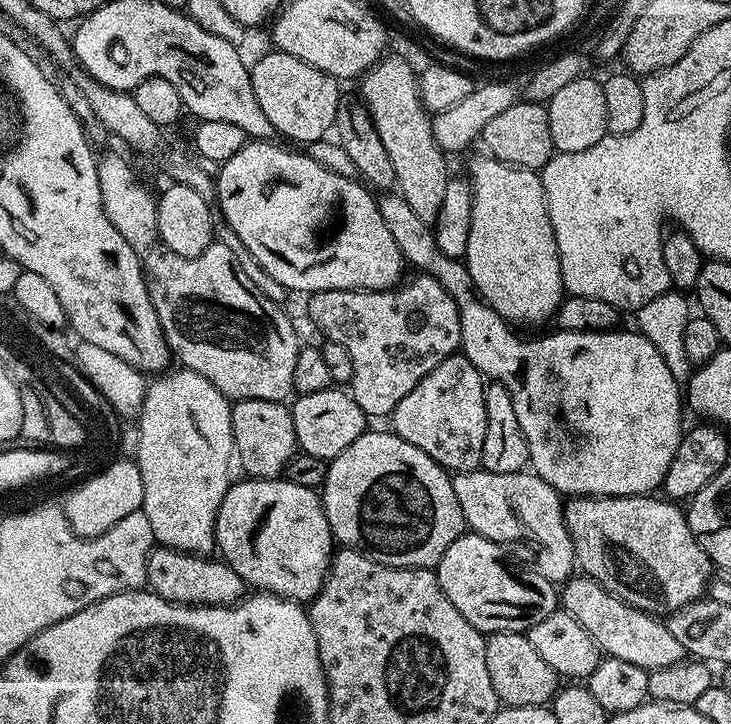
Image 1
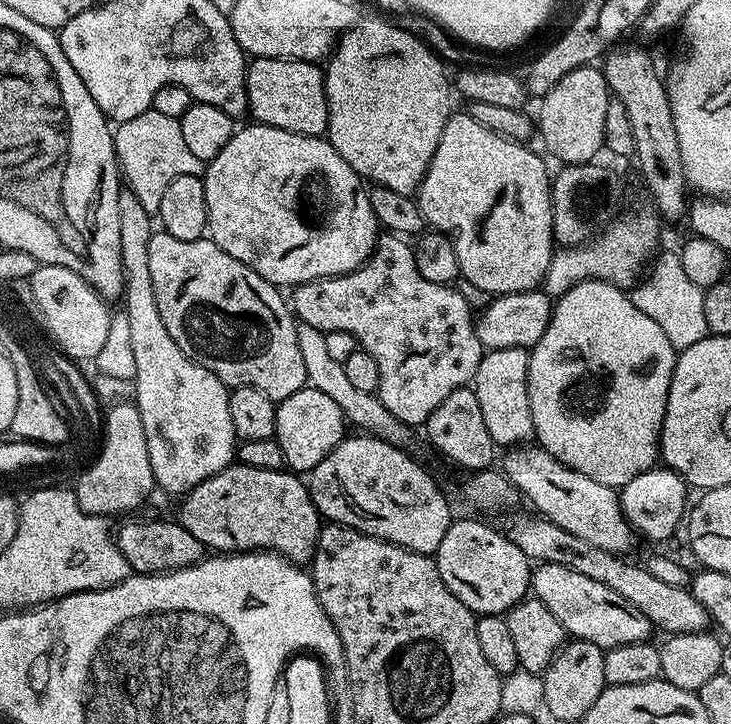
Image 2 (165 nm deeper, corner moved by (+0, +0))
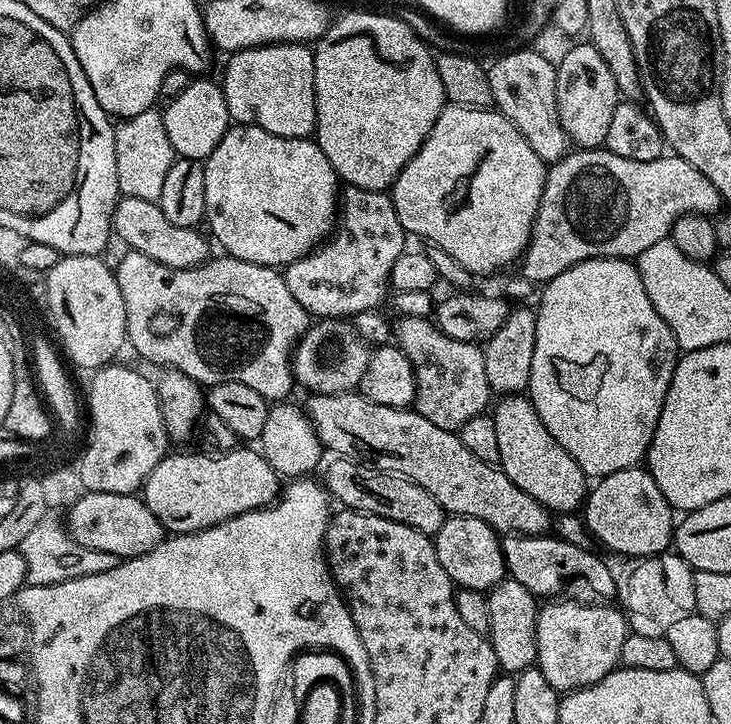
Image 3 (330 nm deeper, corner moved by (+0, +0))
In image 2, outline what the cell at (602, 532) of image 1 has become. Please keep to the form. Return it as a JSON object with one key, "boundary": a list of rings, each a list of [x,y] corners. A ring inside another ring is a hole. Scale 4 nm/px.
{"boundary":[[[529,442],[523,446],[509,448],[503,453],[502,471],[517,493],[533,504],[539,515],[545,516],[554,526],[562,526],[562,530],[570,530],[570,534],[578,534],[585,542],[598,546],[601,550],[613,552],[616,556],[624,556],[638,540],[637,533],[632,531],[624,511],[620,505],[617,489],[602,486],[602,482],[594,482],[594,478],[586,478],[586,474],[578,474],[578,470],[570,470],[562,462],[558,462],[545,448]]]}

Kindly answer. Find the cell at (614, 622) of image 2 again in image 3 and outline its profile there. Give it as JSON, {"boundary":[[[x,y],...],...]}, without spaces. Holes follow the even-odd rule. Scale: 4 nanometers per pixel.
{"boundary":[[[508,534],[503,537],[502,547],[504,550],[504,567],[507,575],[513,580],[522,582],[522,586],[526,586],[526,590],[530,590],[533,596],[537,598],[556,598],[561,595],[560,592],[567,584],[577,584],[580,588],[585,588],[588,592],[593,592],[596,598],[612,598],[617,595],[616,576],[613,569],[608,569],[608,564],[599,556],[599,551],[593,550],[591,547],[583,548],[582,546],[571,545],[560,539],[555,534],[545,534],[543,536],[517,536]]]}

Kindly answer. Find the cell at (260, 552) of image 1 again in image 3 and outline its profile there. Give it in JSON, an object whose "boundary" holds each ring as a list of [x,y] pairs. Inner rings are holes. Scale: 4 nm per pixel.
{"boundary":[[[237,446],[231,452],[215,454],[209,454],[207,451],[175,452],[163,456],[158,466],[150,470],[142,489],[142,499],[146,506],[150,506],[154,518],[158,518],[160,525],[169,533],[197,532],[218,522],[226,522],[231,516],[247,512],[249,508],[262,508],[266,504],[271,504],[281,491],[281,477],[276,475],[270,462],[266,462],[266,458],[261,456],[255,447]]]}

